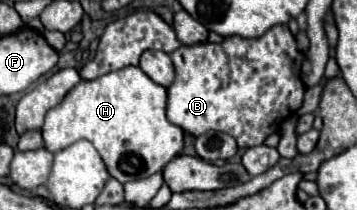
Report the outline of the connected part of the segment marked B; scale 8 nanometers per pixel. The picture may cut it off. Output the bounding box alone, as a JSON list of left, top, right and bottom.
[167,25,305,147]

